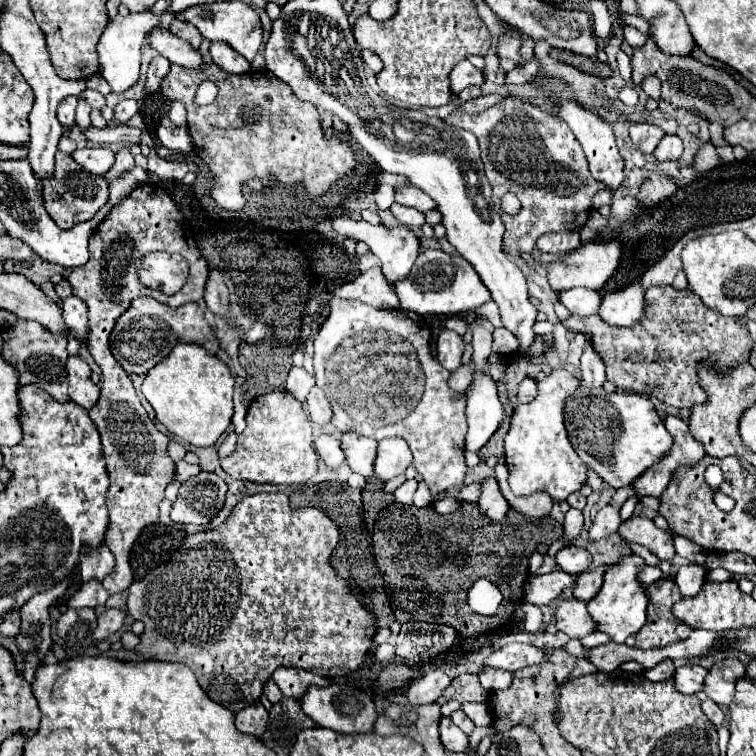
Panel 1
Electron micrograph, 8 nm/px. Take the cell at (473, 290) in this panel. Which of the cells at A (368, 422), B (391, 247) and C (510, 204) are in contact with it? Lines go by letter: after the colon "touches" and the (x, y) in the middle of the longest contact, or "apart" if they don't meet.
A: touches (413, 311)
B: touches (409, 272)
C: apart

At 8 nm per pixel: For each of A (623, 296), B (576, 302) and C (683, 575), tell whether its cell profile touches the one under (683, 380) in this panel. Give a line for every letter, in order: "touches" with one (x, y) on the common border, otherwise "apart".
A: touches (630, 325)
B: touches (584, 316)
C: apart

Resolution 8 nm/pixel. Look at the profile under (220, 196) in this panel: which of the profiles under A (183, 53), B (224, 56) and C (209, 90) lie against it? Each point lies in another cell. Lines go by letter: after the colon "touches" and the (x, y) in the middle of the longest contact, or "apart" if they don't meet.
A: touches (186, 67)
B: touches (231, 72)
C: touches (215, 96)

